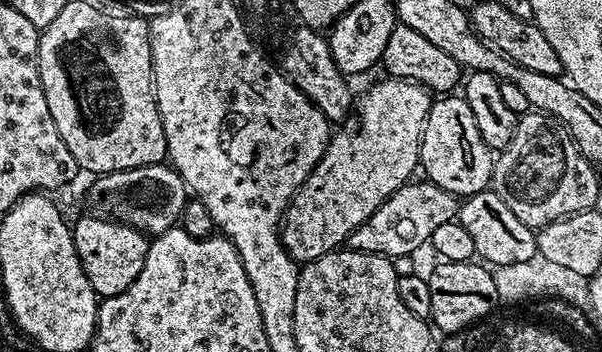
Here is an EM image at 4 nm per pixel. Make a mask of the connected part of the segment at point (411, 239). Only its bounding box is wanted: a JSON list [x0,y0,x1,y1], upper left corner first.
[346,180,460,259]

